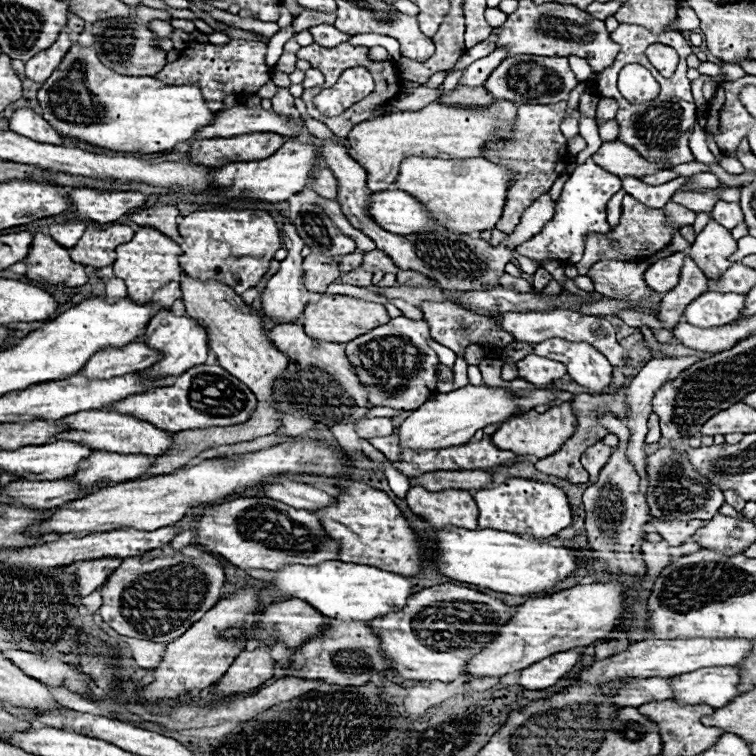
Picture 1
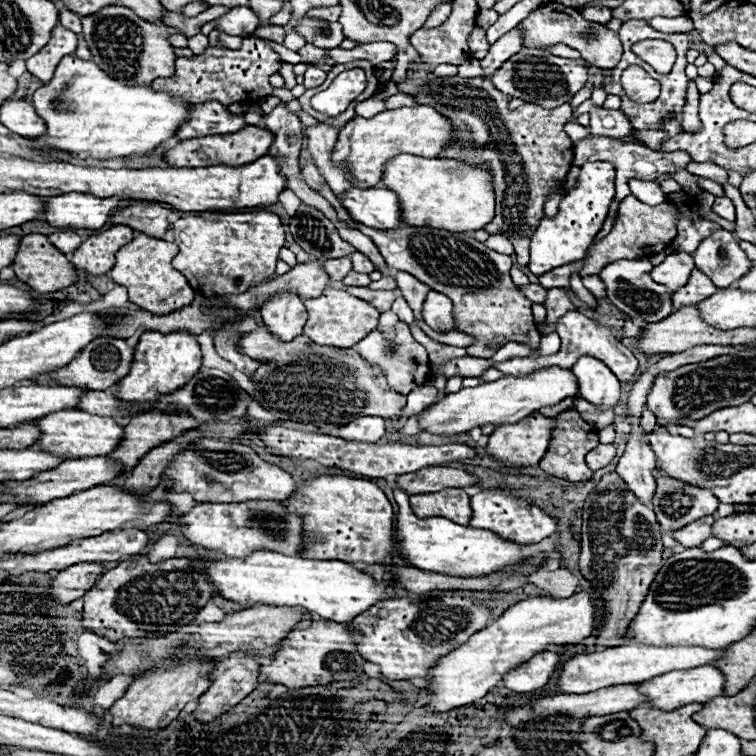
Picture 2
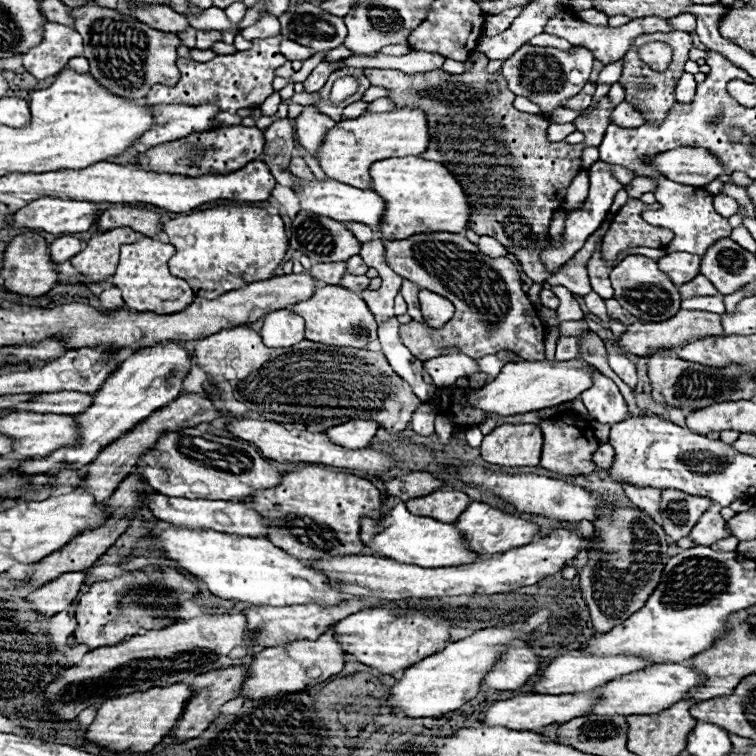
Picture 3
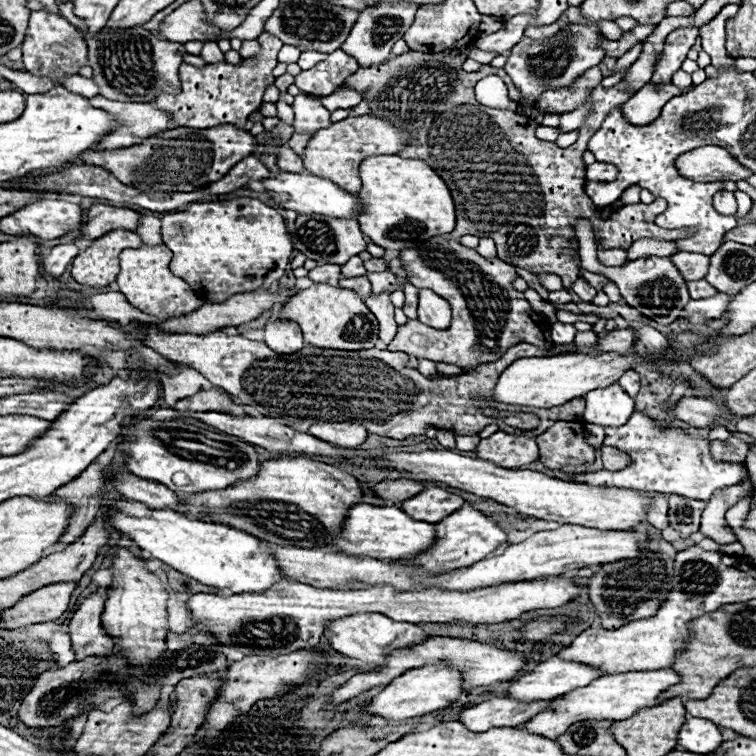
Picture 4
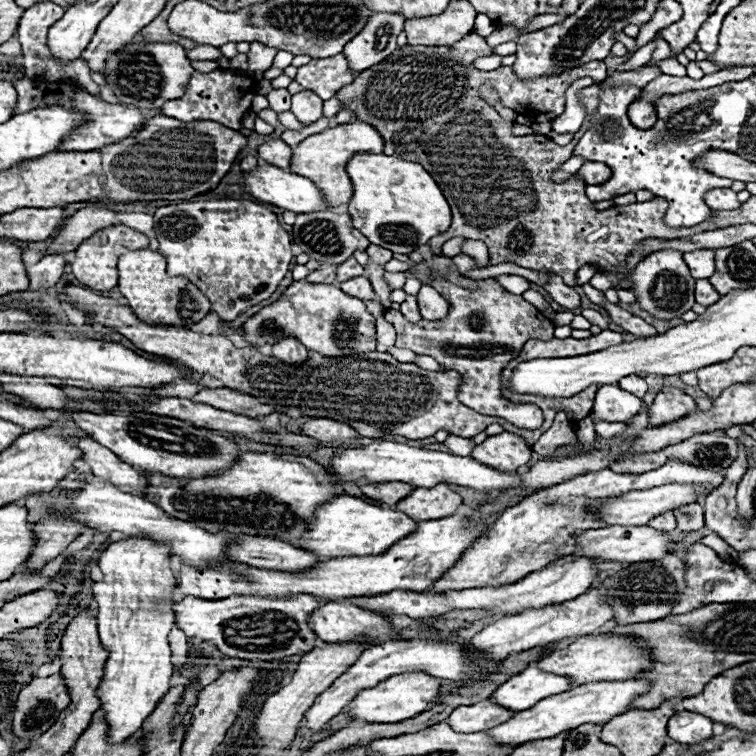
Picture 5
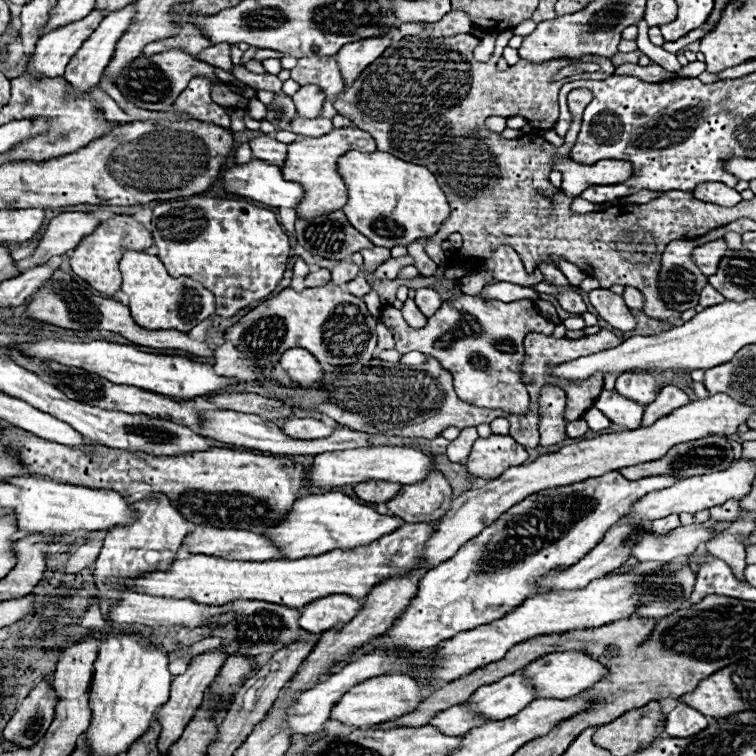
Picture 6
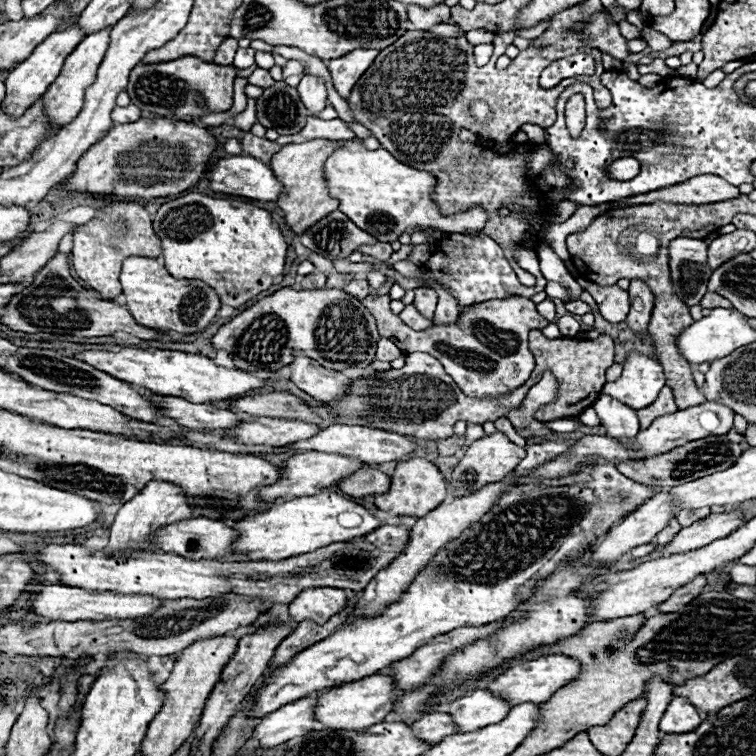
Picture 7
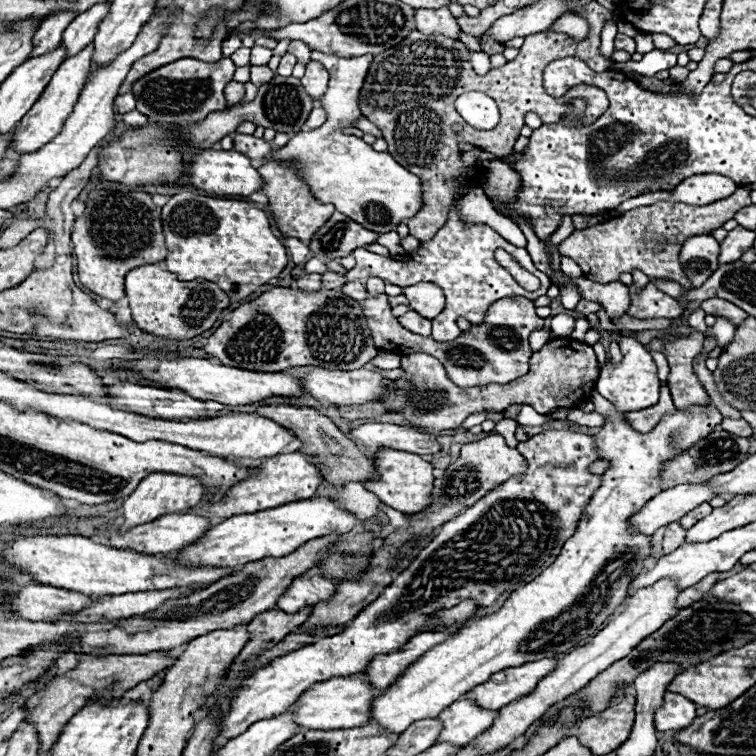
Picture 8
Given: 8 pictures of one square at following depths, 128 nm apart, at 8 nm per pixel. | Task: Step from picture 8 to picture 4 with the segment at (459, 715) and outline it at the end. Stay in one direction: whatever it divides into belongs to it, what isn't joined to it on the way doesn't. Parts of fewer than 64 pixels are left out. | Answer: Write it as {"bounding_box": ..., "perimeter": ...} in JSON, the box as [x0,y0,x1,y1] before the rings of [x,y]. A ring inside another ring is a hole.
{"bounding_box":[508,656,602,700],"perimeter":[[[552,656],[540,662],[532,672],[522,674],[516,684],[510,684],[508,696],[516,700],[554,700],[588,686],[600,676],[602,672],[594,666]]]}

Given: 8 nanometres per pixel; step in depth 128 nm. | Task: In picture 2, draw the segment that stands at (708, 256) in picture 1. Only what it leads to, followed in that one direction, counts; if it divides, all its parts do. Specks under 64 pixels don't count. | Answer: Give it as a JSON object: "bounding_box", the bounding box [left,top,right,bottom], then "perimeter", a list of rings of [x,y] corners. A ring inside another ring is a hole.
{"bounding_box":[692,228,752,288],"perimeter":[[[722,228],[704,238],[692,258],[696,268],[700,268],[718,288],[734,284],[752,268],[752,262],[746,258],[732,232]]]}

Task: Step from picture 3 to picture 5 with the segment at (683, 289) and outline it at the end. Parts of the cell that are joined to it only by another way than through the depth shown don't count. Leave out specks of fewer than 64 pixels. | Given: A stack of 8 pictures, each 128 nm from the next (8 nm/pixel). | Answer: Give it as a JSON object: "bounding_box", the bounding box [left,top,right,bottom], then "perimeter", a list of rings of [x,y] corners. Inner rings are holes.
{"bounding_box":[696,280,720,306],"perimeter":[[[696,280],[696,302],[708,306],[716,300],[720,300],[720,294],[712,288],[712,284],[708,280]]]}

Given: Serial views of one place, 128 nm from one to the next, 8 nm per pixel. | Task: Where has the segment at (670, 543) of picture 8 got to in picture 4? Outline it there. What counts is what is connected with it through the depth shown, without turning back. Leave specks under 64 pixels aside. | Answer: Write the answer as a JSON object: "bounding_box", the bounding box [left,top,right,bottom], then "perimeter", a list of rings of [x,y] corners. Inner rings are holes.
{"bounding_box":[646,492,668,530],"perimeter":[[[658,492],[652,494],[652,496],[650,496],[648,514],[646,514],[648,522],[650,522],[654,528],[664,530],[664,528],[668,526],[668,518],[666,518],[666,514],[668,514],[668,502],[666,502],[664,494],[658,494]]]}

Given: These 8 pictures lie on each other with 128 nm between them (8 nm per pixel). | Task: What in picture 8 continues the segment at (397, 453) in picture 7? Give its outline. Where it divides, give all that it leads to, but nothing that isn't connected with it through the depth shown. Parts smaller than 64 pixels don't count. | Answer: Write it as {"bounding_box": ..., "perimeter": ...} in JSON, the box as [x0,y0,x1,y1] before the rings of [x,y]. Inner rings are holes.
{"bounding_box":[350,424,440,458],"perimeter":[[[362,424],[350,430],[350,438],[362,448],[368,458],[374,458],[378,450],[392,448],[404,450],[412,454],[434,454],[440,450],[434,436],[420,432],[412,426],[396,426],[396,424]]]}

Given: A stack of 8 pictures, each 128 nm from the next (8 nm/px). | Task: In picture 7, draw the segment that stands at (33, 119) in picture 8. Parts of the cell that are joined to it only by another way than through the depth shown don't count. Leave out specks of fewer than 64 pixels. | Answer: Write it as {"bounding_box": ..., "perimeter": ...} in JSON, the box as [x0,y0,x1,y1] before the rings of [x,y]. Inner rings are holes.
{"bounding_box":[44,28,110,128],"perimeter":[[[104,28],[104,30],[98,30],[94,34],[88,34],[76,46],[76,50],[68,56],[60,76],[50,84],[50,88],[44,94],[44,108],[48,108],[48,116],[52,116],[52,124],[60,124],[60,128],[62,128],[72,118],[78,116],[78,112],[84,104],[86,88],[92,86],[92,82],[96,80],[96,70],[98,70],[98,66],[102,64],[102,60],[106,56],[108,44],[110,44],[110,28]]]}

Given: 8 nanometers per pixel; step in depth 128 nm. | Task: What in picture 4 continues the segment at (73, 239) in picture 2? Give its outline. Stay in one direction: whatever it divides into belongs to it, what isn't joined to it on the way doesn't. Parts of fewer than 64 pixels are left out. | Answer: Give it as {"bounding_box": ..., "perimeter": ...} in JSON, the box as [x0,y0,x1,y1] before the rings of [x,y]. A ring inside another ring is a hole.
{"bounding_box":[44,244,78,276],"perimeter":[[[60,244],[54,246],[50,256],[44,260],[44,270],[52,276],[60,276],[74,260],[74,256],[78,254],[78,246],[76,244]]]}

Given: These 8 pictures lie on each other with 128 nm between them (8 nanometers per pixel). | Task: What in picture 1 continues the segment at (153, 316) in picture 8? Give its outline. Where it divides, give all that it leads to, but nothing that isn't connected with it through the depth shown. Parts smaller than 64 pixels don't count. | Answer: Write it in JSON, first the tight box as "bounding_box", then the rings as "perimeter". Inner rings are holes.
{"bounding_box":[114,228,182,304],"perimeter":[[[140,228],[130,242],[120,244],[116,248],[114,274],[126,282],[128,296],[132,296],[132,300],[136,300],[138,304],[146,304],[150,302],[156,290],[166,286],[168,282],[180,280],[182,276],[182,268],[178,264],[180,254],[182,254],[182,248],[174,240],[170,240],[166,234],[154,228]]]}

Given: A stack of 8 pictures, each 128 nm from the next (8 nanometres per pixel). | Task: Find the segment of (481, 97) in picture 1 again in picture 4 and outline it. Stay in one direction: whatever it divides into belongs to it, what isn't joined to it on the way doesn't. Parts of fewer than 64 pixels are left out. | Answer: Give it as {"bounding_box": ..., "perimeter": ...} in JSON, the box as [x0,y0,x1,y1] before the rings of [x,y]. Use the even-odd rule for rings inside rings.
{"bounding_box":[346,46,690,288],"perimeter":[[[472,46],[440,54],[410,50],[384,64],[360,68],[346,80],[352,90],[364,92],[364,100],[372,108],[370,114],[394,120],[398,128],[414,134],[412,146],[398,154],[428,162],[444,178],[456,204],[456,228],[450,236],[460,238],[464,234],[474,234],[478,238],[492,238],[500,260],[508,260],[508,264],[526,268],[532,274],[556,274],[562,278],[564,286],[570,288],[578,278],[578,264],[568,252],[568,238],[574,232],[576,218],[588,218],[592,222],[594,232],[602,236],[604,248],[630,248],[638,238],[678,240],[690,234],[690,230],[664,230],[654,224],[654,218],[664,212],[664,200],[660,198],[652,204],[640,202],[624,206],[614,212],[612,218],[600,220],[600,210],[584,194],[586,164],[582,162],[582,154],[588,150],[588,140],[602,126],[604,118],[616,106],[624,104],[632,92],[626,92],[622,84],[612,88],[598,86],[602,74],[598,68],[590,68],[572,84],[572,88],[540,96],[536,102],[538,110],[560,114],[582,108],[592,92],[590,114],[578,128],[580,138],[570,148],[560,148],[534,136],[538,126],[534,120],[512,110],[492,110],[476,102],[474,84],[488,74],[498,74],[502,78],[510,100],[520,102],[522,96],[503,68],[482,66],[478,72],[464,72],[458,68],[458,64],[466,60],[470,48]]]}

